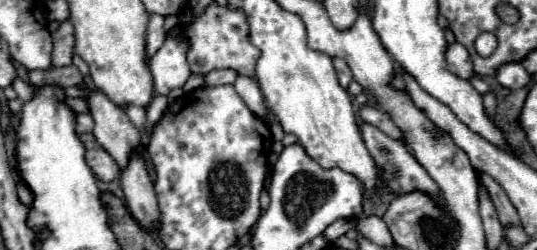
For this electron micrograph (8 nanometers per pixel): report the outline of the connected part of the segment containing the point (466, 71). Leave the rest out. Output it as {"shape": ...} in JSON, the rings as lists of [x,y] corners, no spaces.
{"shape":[[[450,43],[446,47],[446,63],[448,63],[448,69],[462,79],[470,79],[474,75],[470,55],[468,55],[466,47],[460,43]]]}

